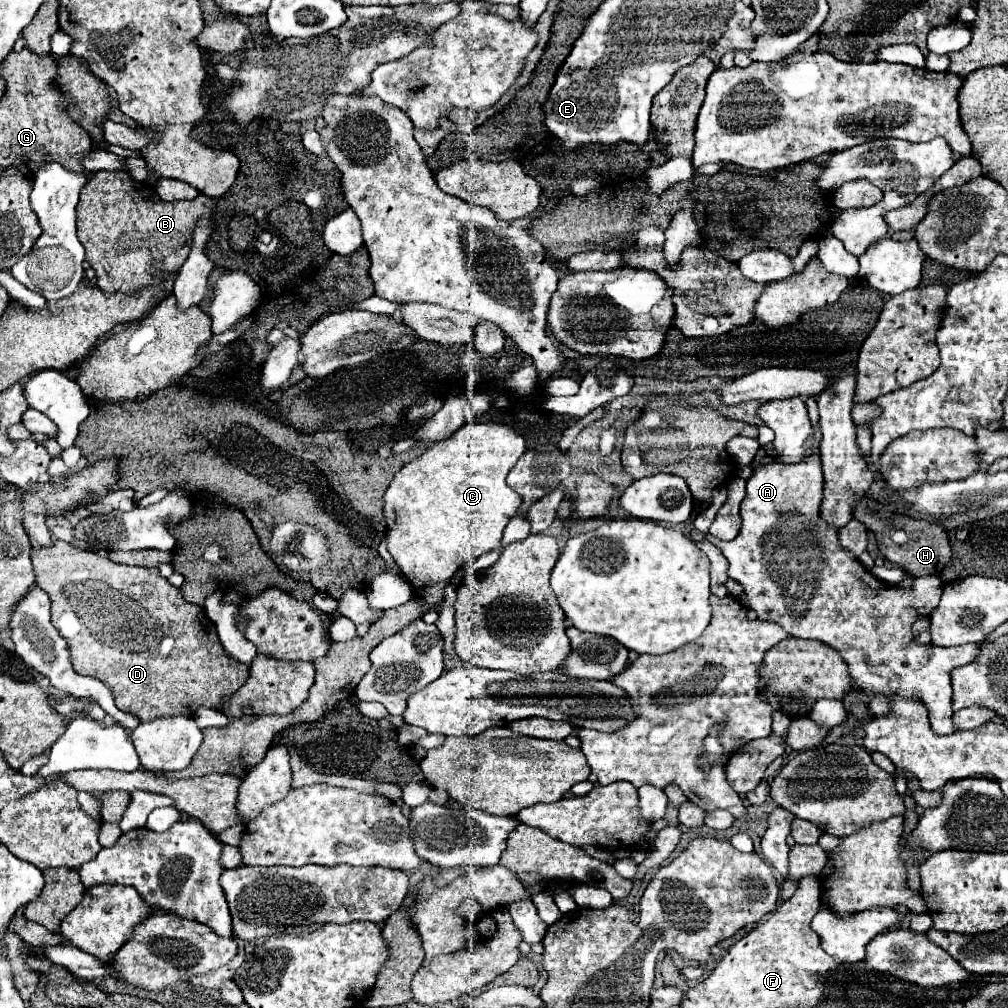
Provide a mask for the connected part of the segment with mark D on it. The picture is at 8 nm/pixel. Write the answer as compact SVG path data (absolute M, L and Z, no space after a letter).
M55 540L55 544L51 548L35 548L33 554L33 568L35 568L35 584L39 588L43 588L49 598L51 598L51 614L53 614L53 626L57 628L57 632L65 638L69 652L71 652L71 662L77 674L83 676L93 676L97 680L101 680L103 684L107 684L115 696L115 706L123 712L131 712L135 714L141 722L147 720L155 720L155 718L163 718L163 716L195 716L197 708L205 706L205 708L213 708L213 710L221 710L223 702L235 694L249 678L249 666L243 666L241 662L235 662L233 658L227 658L227 652L223 650L219 638L217 638L217 630L215 624L211 620L205 618L205 610L201 606L195 606L191 602L185 602L179 588L171 586L159 572L157 568L143 568L143 566L125 566L125 564L115 564L111 562L107 556L103 556L101 552L93 552L93 550L79 550L67 542Z

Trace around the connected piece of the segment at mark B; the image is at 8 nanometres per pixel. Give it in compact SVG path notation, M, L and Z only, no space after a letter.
M95 172L87 186L81 192L81 200L77 204L77 236L85 246L85 260L95 268L97 286L105 292L123 292L135 294L139 288L157 286L171 272L177 272L189 256L191 250L191 234L195 222L203 216L205 208L211 204L211 198L199 194L195 200L177 200L165 202L155 194L155 186L151 182L137 182L127 172Z

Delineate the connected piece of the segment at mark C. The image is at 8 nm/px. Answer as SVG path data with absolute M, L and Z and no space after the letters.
M473 422L461 426L451 438L435 442L419 458L403 466L391 480L385 492L385 522L387 548L395 558L401 574L411 582L415 596L421 596L427 610L443 602L443 592L459 566L471 556L481 556L501 546L503 528L515 516L521 496L505 482L509 466L513 466L525 452L525 440L509 426L495 422Z

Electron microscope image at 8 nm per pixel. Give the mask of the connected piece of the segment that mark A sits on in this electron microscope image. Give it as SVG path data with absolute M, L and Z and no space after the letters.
M819 454L807 456L799 464L787 464L773 460L753 470L751 478L747 480L747 496L741 502L741 518L743 526L739 534L731 542L721 542L713 538L708 529L713 523L717 512L727 499L727 492L716 488L712 492L712 502L694 521L694 527L703 532L711 544L715 544L723 556L729 560L729 578L737 580L749 598L749 608L757 612L757 618L771 620L783 626L791 636L803 640L819 640L829 644L831 648L839 650L843 660L849 666L851 684L859 686L863 694L857 698L857 704L851 708L853 714L859 718L867 718L867 694L899 694L911 696L917 694L929 708L929 720L935 734L951 734L955 728L951 724L951 670L971 664L973 658L979 656L981 644L963 644L955 648L939 648L939 646L919 646L913 644L911 624L917 616L931 614L933 608L939 604L941 596L941 578L939 576L923 576L915 578L911 590L895 588L891 584L879 582L873 578L869 570L857 558L851 558L843 546L839 546L839 534L835 526L827 526L823 516L819 516L819 506L823 502L823 472Z

